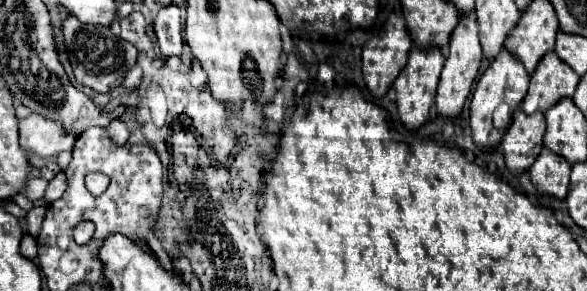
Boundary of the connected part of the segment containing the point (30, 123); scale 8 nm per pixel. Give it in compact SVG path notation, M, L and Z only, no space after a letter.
M29 114L19 122L19 138L21 146L29 154L55 156L63 150L73 150L77 132L73 128L65 130L65 126L59 120Z

